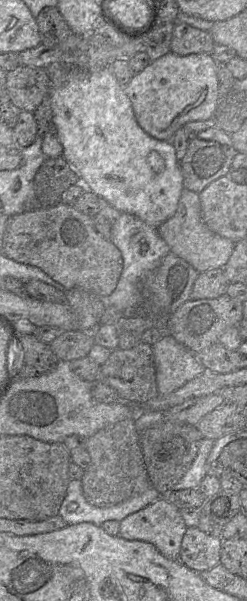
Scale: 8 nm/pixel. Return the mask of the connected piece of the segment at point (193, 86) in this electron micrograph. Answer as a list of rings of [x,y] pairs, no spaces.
[[[168,52],[149,65],[140,73],[134,74],[124,87],[124,92],[131,101],[133,112],[139,126],[151,137],[170,141],[173,134],[192,121],[205,121],[213,118],[218,106],[218,63],[212,54],[190,54],[186,56]]]

